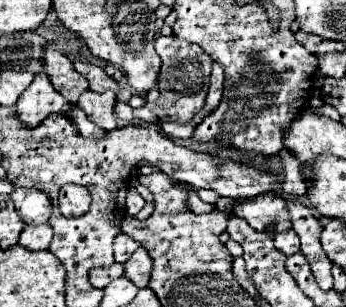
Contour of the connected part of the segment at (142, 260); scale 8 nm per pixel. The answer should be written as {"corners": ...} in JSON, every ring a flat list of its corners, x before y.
{"corners":[[137,248,133,252,133,256,125,262,125,276,131,278,137,288,147,288,151,266,153,266,153,260,147,254,147,250,145,248]]}

